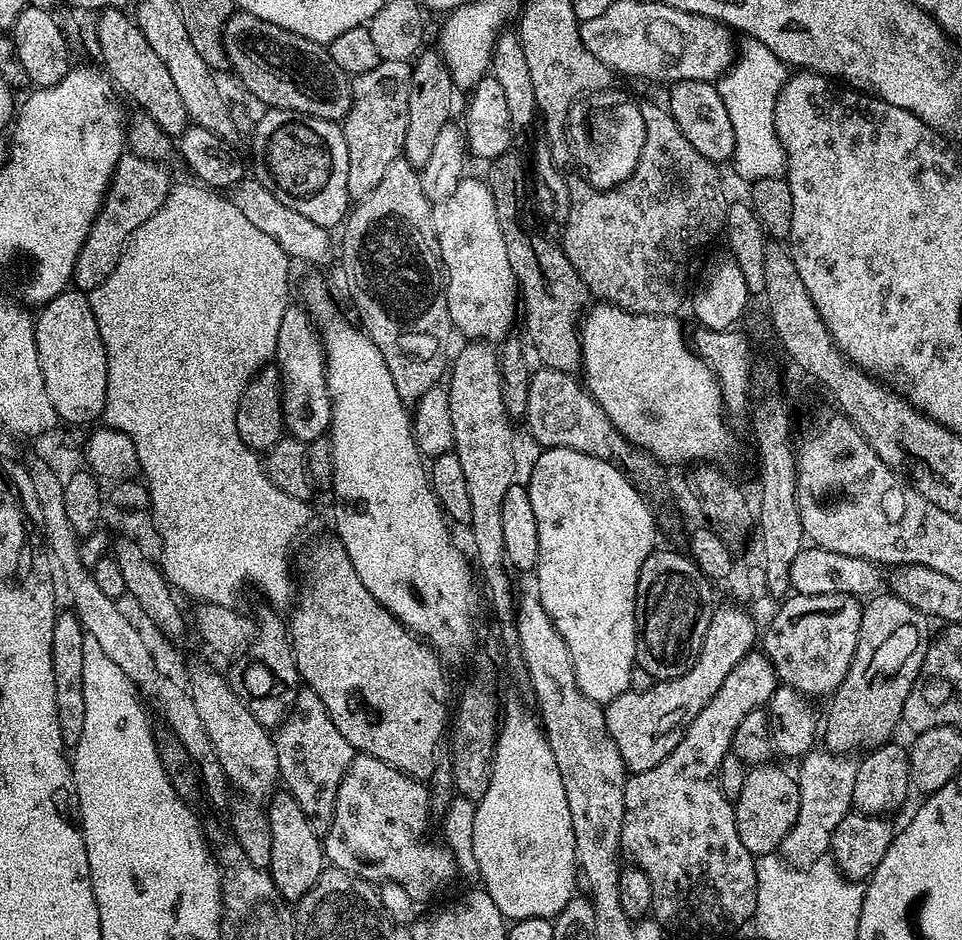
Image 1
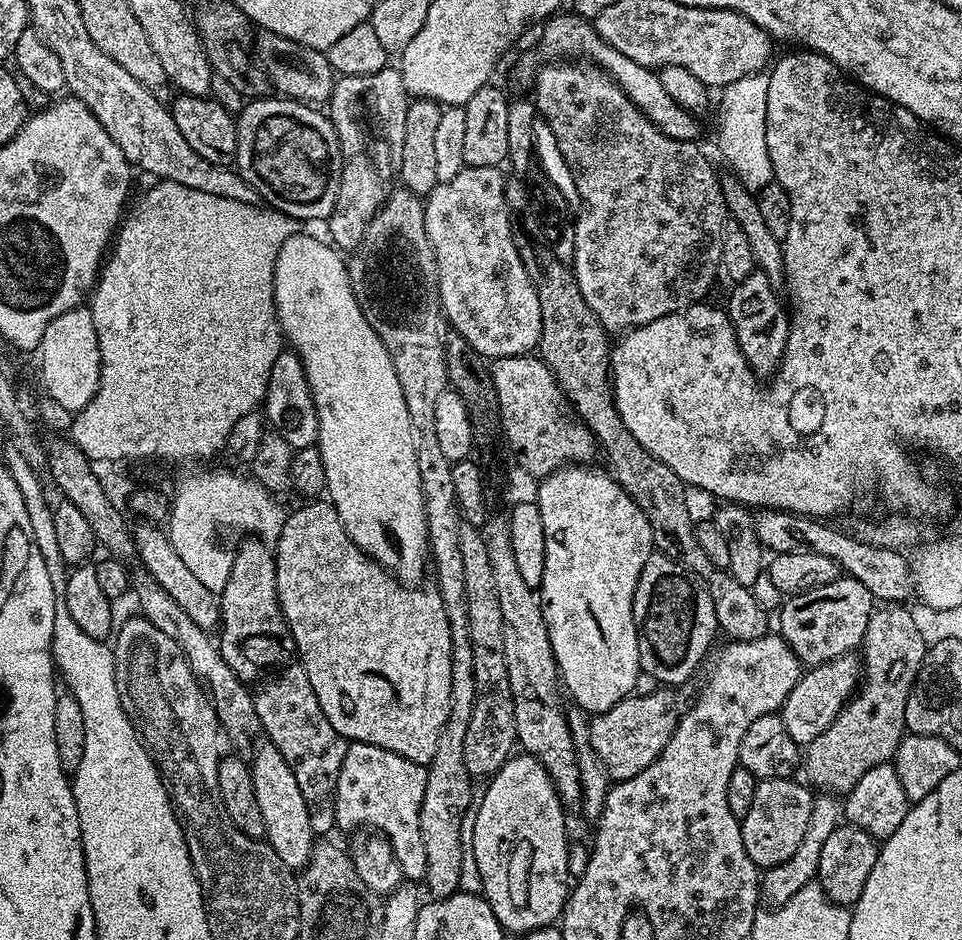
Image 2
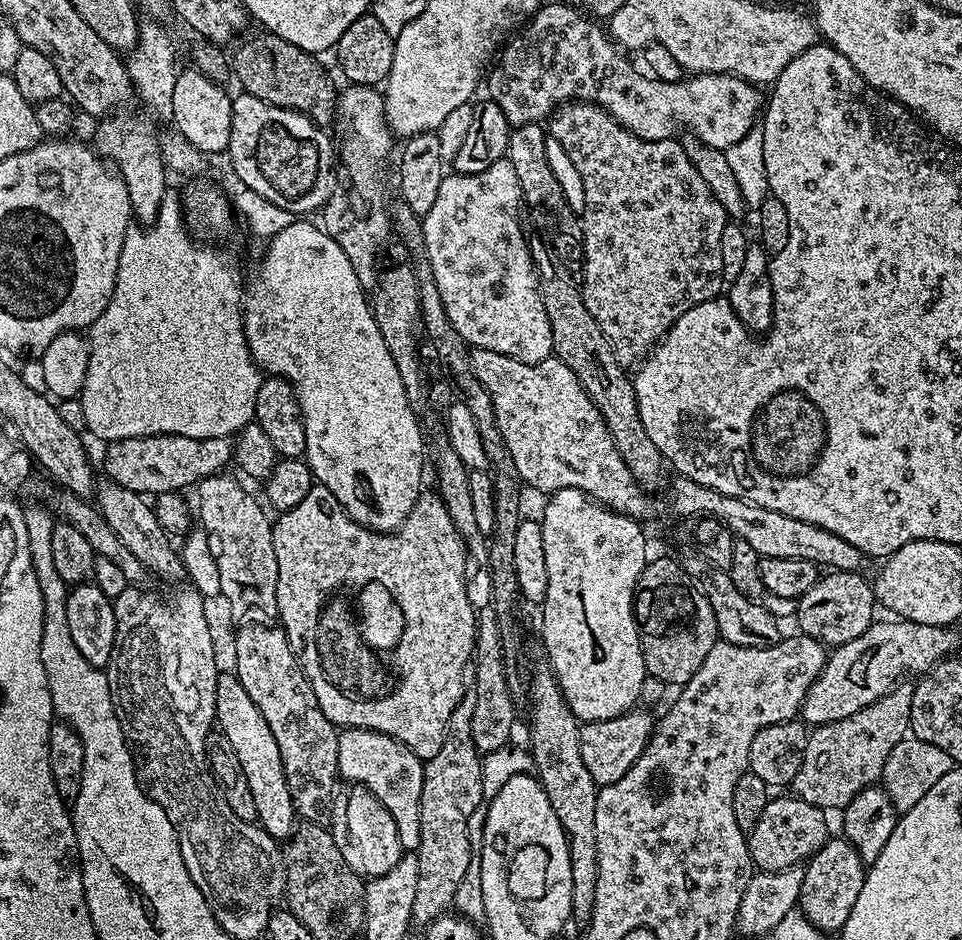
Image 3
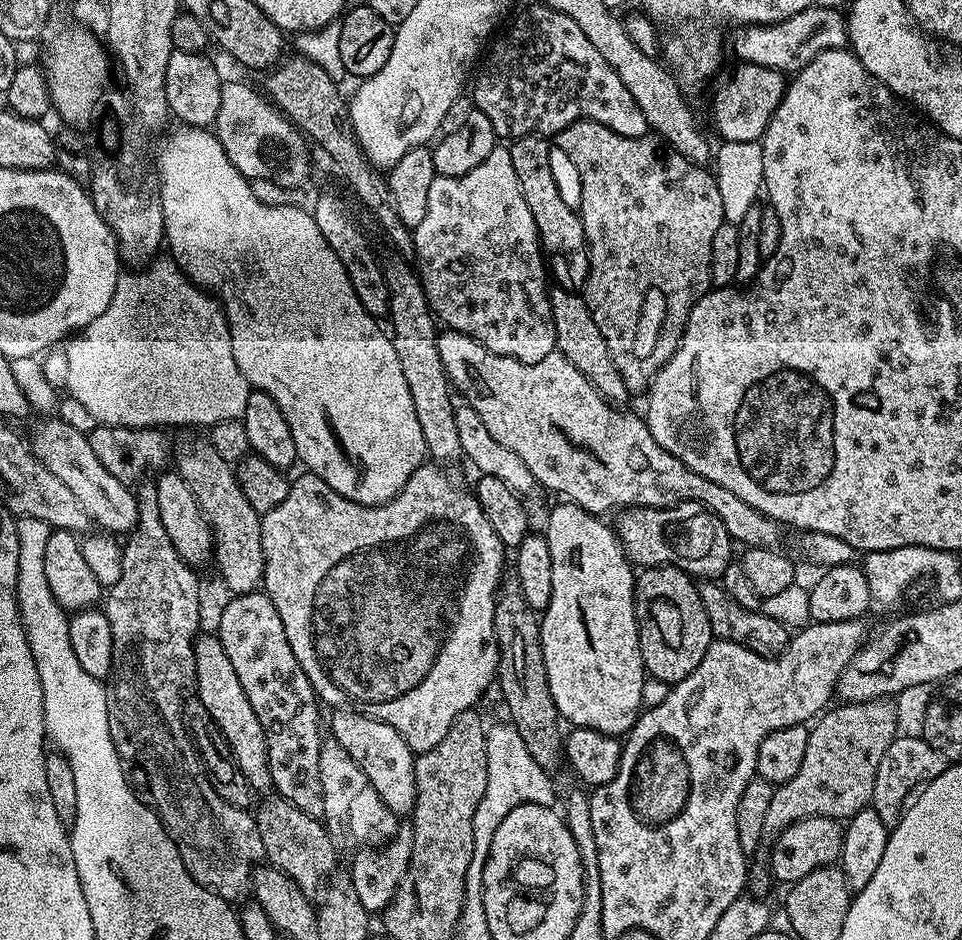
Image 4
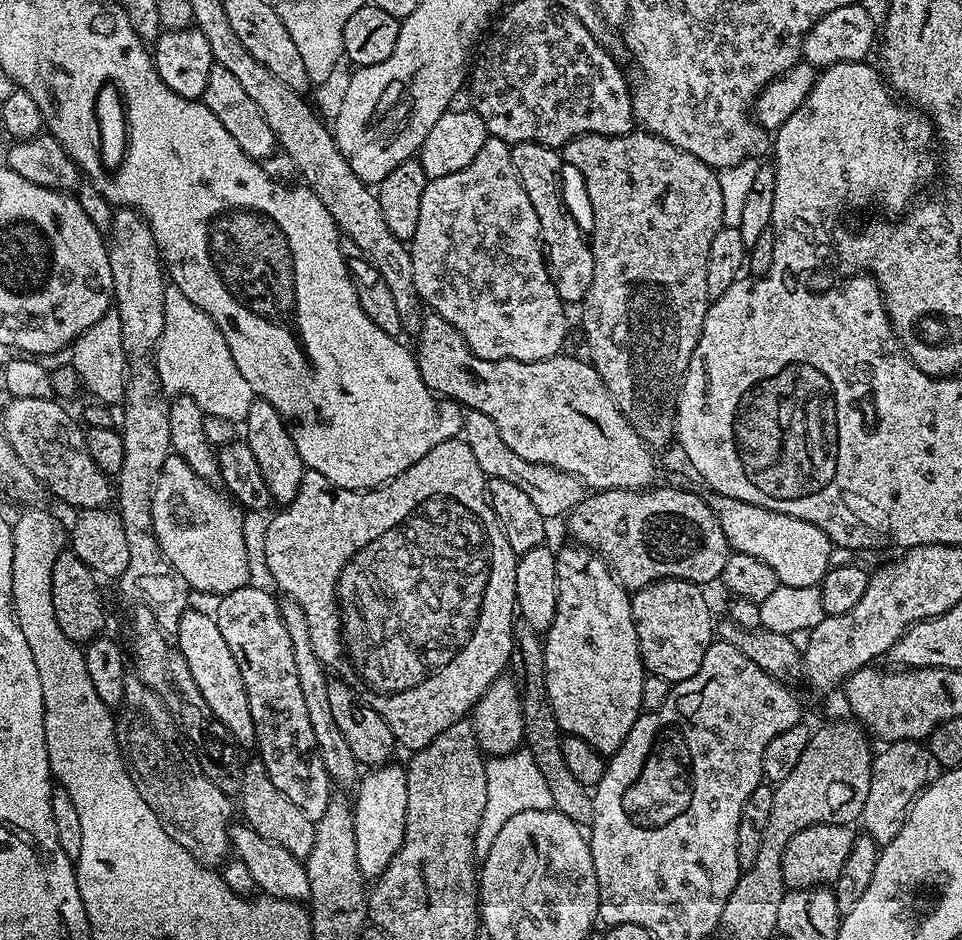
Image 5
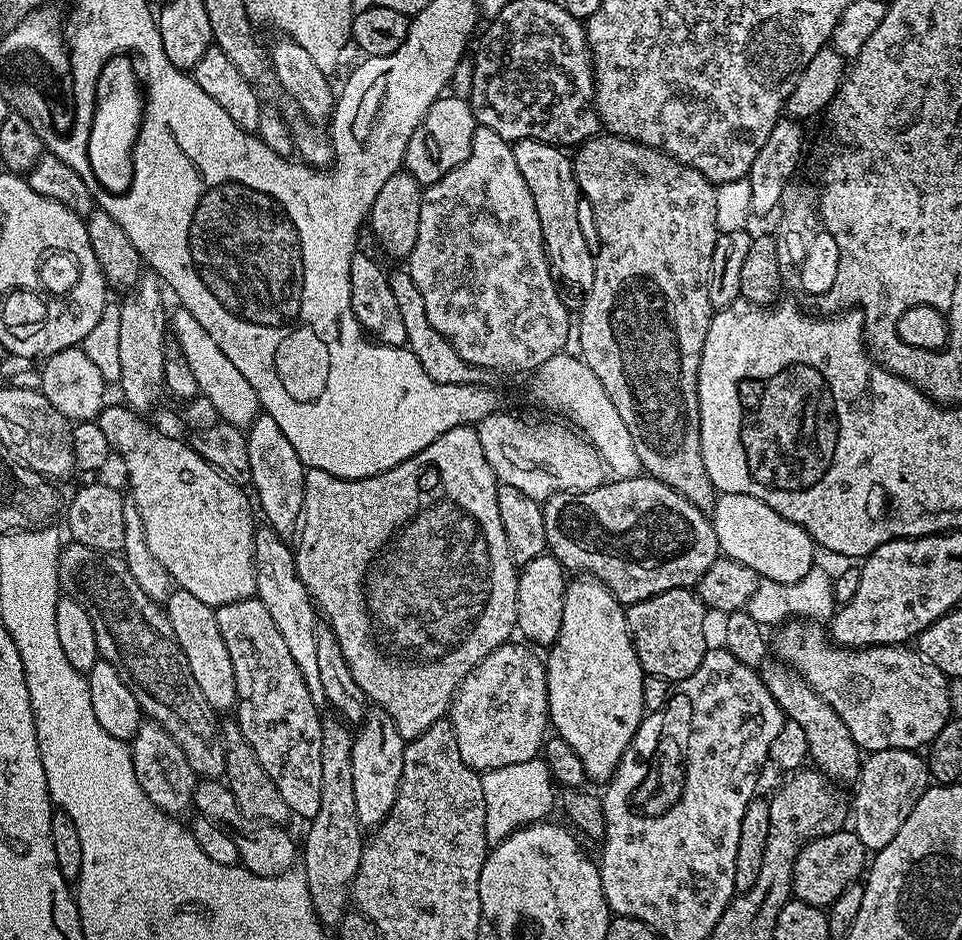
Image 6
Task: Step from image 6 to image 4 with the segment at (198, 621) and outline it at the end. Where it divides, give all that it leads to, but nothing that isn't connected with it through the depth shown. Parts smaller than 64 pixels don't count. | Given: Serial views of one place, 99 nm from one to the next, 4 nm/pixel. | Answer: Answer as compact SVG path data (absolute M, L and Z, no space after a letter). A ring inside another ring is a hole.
M197 635L193 646L194 662L196 663L196 683L198 703L214 718L218 730L226 738L230 750L234 754L234 762L246 774L246 782L250 782L253 793L268 794L273 791L272 778L268 769L268 747L266 734L262 730L262 722L258 722L258 714L254 714L254 706L250 706L250 698L246 698L246 690L242 690L242 682L238 682L238 674L226 655L219 635ZM264 792L264 793L260 793Z

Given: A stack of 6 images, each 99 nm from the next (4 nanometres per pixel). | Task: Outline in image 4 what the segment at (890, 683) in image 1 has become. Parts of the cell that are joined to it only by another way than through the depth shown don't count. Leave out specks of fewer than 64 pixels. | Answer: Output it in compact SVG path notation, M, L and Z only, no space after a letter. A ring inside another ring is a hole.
M887 699L867 700L861 704L841 703L839 706L829 707L811 725L806 755L802 758L802 767L799 768L798 774L794 774L790 782L774 787L774 798L770 798L770 811L766 813L765 837L775 838L782 830L786 830L786 826L810 816L825 816L831 820L847 822L854 814L858 814L858 810L869 807L882 754L886 754L890 742L895 740L897 735L896 708Z

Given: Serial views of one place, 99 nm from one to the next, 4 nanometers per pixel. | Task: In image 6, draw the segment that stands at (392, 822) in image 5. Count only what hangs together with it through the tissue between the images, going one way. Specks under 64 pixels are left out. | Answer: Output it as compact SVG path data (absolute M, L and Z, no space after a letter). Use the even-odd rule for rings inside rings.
M376 706L364 717L363 724L359 725L352 742L352 757L350 762L354 773L354 802L358 809L358 822L361 829L375 830L392 813L394 802L398 798L398 786L402 782L402 766L404 765L405 740L394 726L390 714Z

